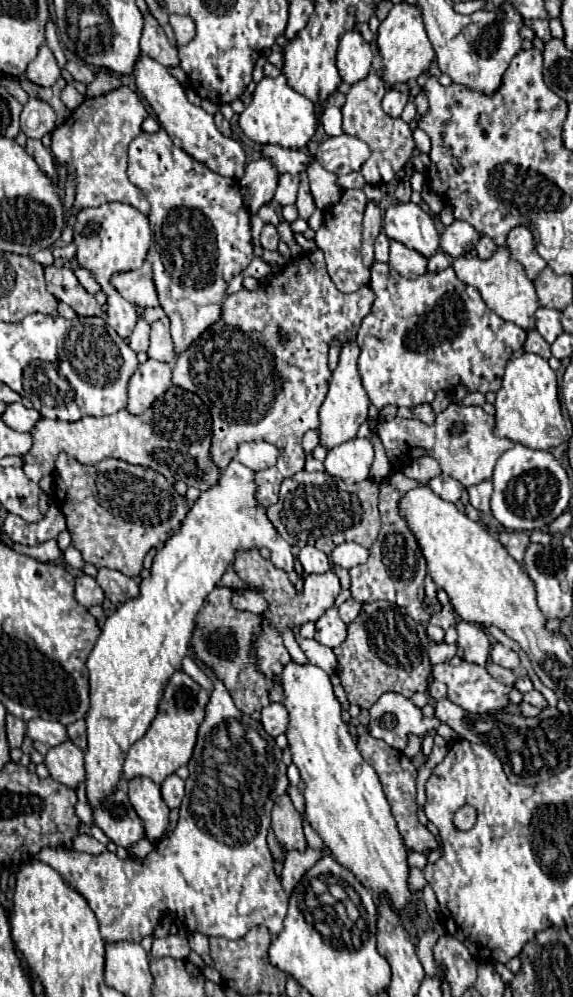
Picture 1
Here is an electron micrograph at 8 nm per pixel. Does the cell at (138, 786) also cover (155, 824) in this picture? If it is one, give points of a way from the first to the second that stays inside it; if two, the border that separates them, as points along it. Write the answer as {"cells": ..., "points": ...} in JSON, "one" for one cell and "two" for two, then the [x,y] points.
{"cells":"one","points":[[147,812]]}

